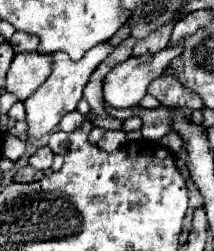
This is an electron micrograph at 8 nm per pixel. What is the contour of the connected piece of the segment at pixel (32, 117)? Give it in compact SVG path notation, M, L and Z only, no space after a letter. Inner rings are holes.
M110 42L98 44L96 48L88 50L86 56L84 56L82 60L78 60L78 62L70 60L68 54L64 54L64 52L54 52L54 54L52 54L52 60L54 60L52 74L48 76L48 80L46 80L28 100L24 100L24 106L26 106L26 122L28 122L28 138L30 138L30 140L36 140L36 138L40 138L40 136L52 132L64 114L76 110L78 100L82 98L82 90L84 90L84 86L88 84L92 72L98 68L98 64L100 64L114 48L116 48L116 46L110 46Z

